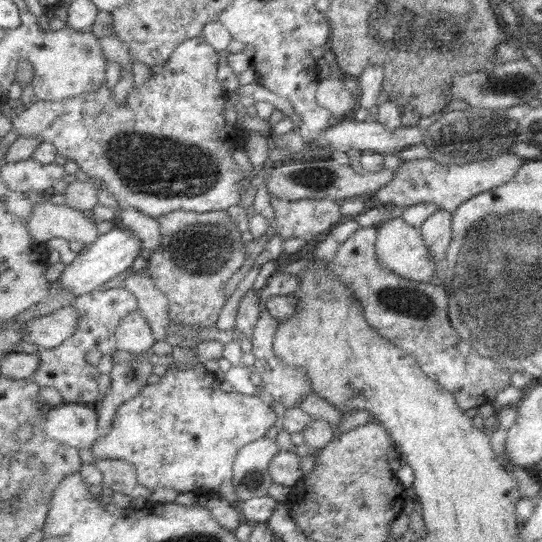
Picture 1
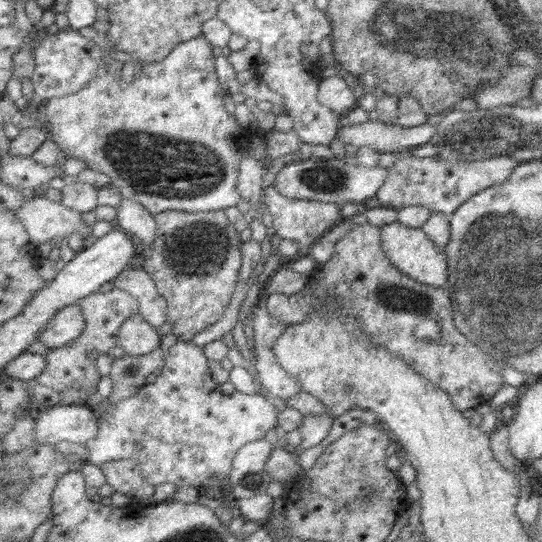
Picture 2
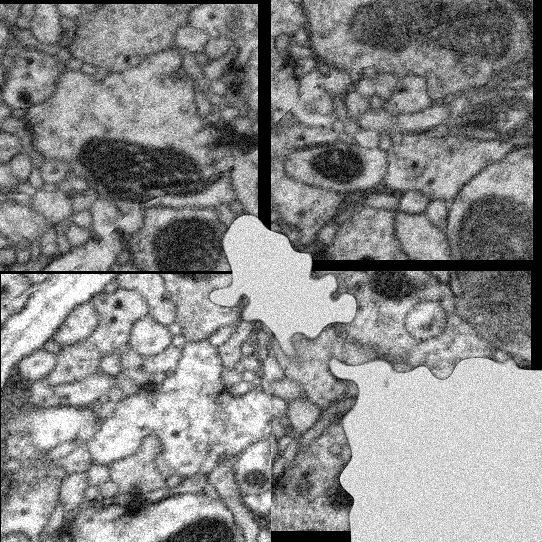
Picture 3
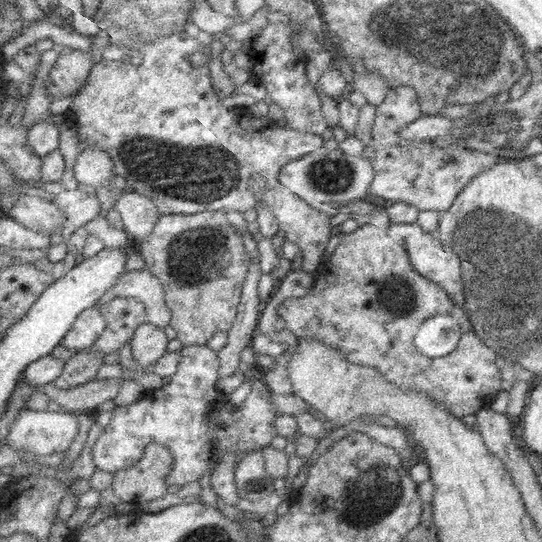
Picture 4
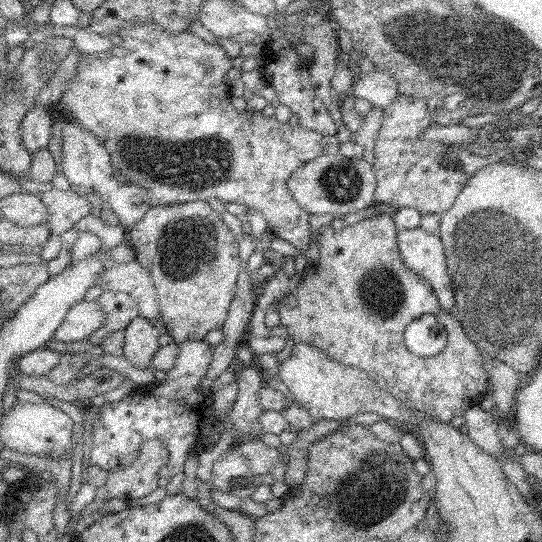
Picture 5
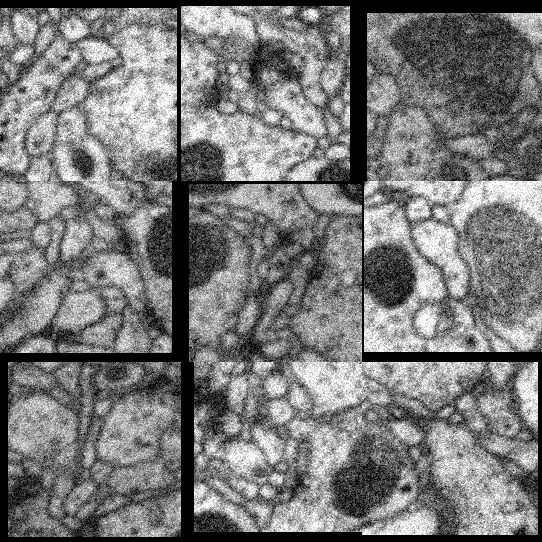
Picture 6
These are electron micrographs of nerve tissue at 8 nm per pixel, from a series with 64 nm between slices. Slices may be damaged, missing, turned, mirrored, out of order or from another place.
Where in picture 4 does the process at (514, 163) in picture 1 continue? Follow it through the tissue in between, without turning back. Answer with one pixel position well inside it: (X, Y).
(416, 172)

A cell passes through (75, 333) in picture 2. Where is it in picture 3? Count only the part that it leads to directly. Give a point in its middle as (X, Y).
(82, 322)

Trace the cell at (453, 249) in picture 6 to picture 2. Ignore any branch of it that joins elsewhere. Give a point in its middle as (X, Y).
(409, 250)

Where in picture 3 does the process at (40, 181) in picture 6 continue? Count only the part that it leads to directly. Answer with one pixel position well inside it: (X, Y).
(57, 206)

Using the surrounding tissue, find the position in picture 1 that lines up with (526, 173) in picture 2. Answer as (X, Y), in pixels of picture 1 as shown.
(526, 173)

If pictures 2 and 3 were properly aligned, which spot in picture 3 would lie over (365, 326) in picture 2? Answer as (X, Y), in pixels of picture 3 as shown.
(361, 314)

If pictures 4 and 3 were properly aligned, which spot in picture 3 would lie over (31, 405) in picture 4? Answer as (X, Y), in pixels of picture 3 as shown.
(28, 399)

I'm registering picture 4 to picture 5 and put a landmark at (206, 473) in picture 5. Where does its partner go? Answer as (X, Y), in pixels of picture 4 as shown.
(223, 477)

